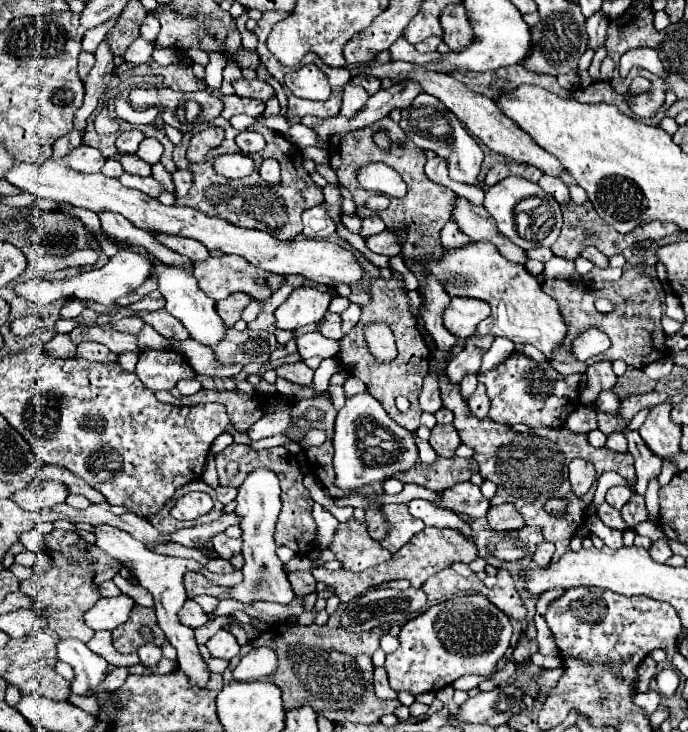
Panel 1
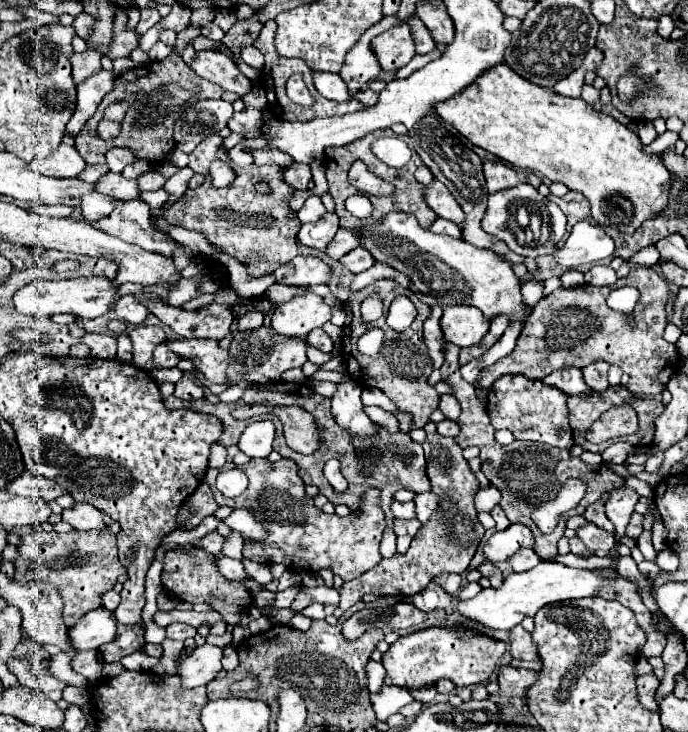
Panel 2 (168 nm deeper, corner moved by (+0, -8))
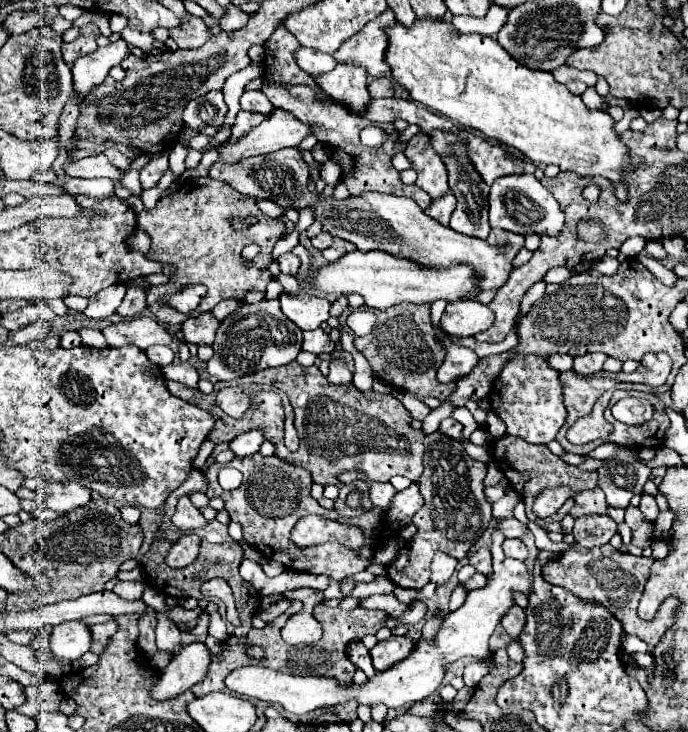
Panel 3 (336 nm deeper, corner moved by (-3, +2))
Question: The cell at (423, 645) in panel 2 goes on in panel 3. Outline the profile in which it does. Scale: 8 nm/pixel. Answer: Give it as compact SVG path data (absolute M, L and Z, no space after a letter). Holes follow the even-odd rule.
M391 635L387 641L379 641L371 649L373 667L377 671L389 669L389 665L397 665L397 661L403 661L413 651L415 641L409 635Z

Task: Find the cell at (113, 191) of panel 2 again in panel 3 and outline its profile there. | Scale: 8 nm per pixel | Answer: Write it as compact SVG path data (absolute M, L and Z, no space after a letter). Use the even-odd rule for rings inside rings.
M99 153L99 155L91 155L91 157L75 161L73 165L69 165L65 169L65 173L71 175L71 177L83 177L83 179L87 179L87 177L89 179L93 179L93 177L109 177L117 185L125 171L117 169L115 165L111 165L107 161L107 157L103 153Z

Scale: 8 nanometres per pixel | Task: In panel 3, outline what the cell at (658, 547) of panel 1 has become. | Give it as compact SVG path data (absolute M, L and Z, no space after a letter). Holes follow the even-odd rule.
M643 495L641 503L639 503L639 509L643 511L643 515L645 515L647 521L655 521L657 515L659 515L659 509L657 509L657 503L655 503L655 497L651 497L651 495Z

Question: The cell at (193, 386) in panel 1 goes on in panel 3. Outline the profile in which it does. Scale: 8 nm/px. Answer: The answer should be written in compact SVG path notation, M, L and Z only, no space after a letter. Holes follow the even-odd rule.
M175 361L175 363L167 365L167 367L163 367L163 375L165 375L167 379L179 381L179 383L183 383L183 385L187 385L187 387L193 387L193 389L195 389L197 383L199 383L199 375L197 375L195 367L191 367L189 363L181 363L181 361Z

